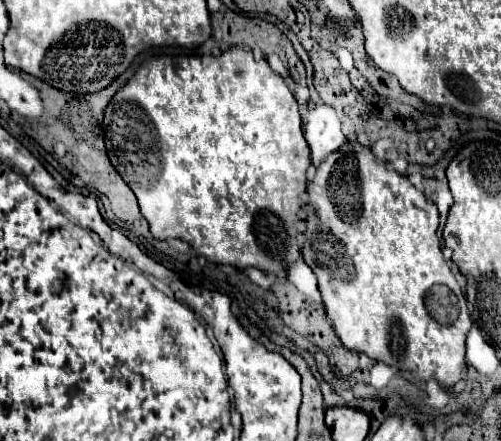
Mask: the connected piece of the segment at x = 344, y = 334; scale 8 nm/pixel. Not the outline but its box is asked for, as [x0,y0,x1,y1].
[301,140,473,390]

